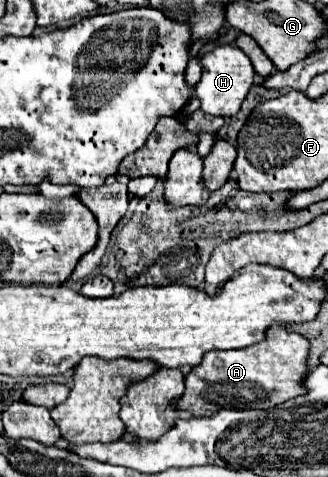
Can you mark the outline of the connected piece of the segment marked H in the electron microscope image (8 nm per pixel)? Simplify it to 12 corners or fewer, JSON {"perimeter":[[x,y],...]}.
{"perimeter":[[237,46],[201,60],[195,84],[201,110],[235,116],[255,70]]}

